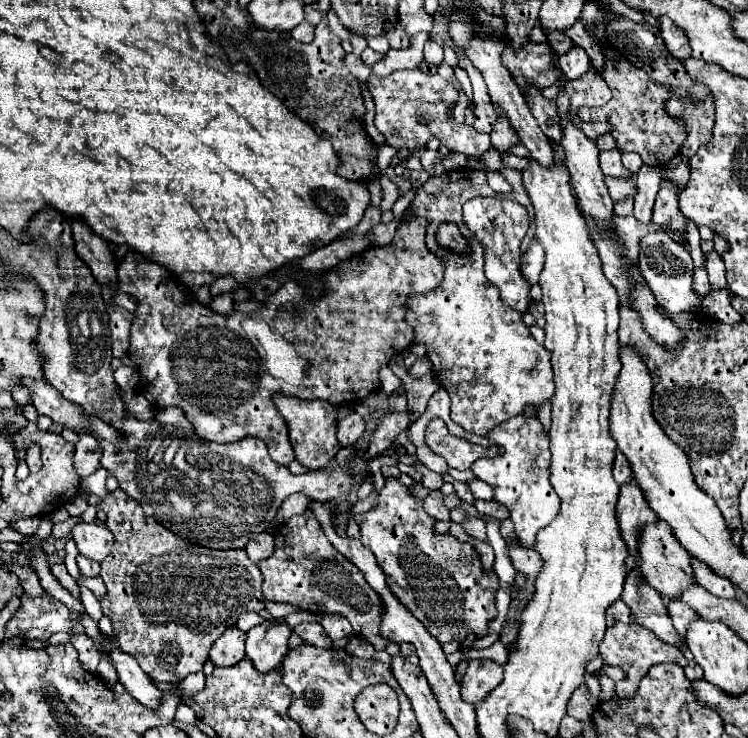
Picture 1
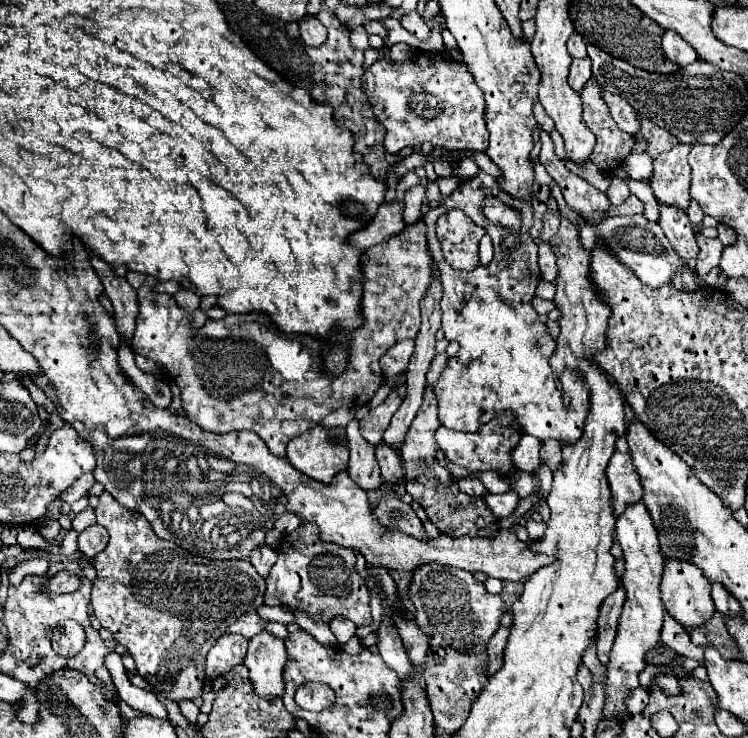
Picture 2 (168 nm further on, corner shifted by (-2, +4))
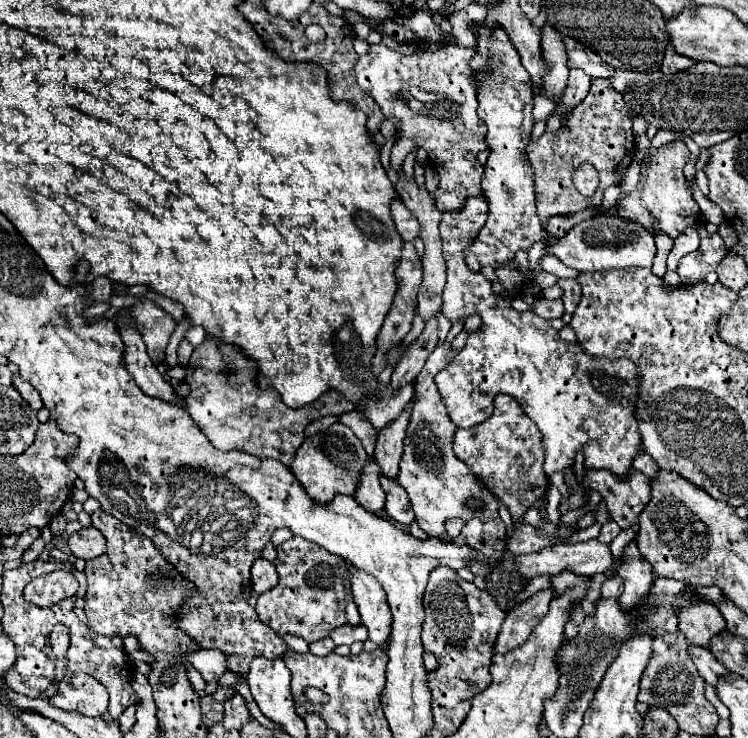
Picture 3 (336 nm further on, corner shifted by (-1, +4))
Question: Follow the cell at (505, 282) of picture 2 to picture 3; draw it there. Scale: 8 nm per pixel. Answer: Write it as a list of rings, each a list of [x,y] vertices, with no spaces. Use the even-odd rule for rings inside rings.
[[[477,195],[477,197],[469,197],[469,199],[465,201],[465,207],[463,207],[461,211],[443,213],[443,221],[441,221],[443,259],[445,259],[445,263],[447,263],[447,285],[445,285],[445,289],[443,289],[443,307],[441,307],[441,313],[443,313],[451,323],[455,323],[455,321],[465,321],[465,319],[471,317],[471,315],[479,315],[479,317],[483,319],[481,329],[475,331],[475,333],[471,333],[471,335],[467,337],[465,347],[457,353],[457,357],[449,363],[449,367],[445,367],[443,371],[439,371],[437,377],[435,377],[437,389],[439,389],[439,393],[441,393],[441,401],[443,401],[443,405],[447,407],[449,419],[453,421],[455,427],[461,427],[461,429],[475,427],[477,423],[483,423],[485,419],[489,419],[489,415],[493,413],[493,399],[495,399],[499,393],[513,395],[513,397],[521,403],[521,409],[529,415],[529,419],[533,419],[533,423],[539,427],[539,431],[541,431],[541,435],[543,435],[543,445],[545,445],[545,463],[543,463],[543,471],[545,471],[547,475],[571,467],[571,465],[573,465],[573,459],[575,459],[575,455],[577,455],[577,451],[583,451],[583,453],[585,453],[585,467],[589,467],[589,469],[607,469],[607,471],[611,471],[611,473],[615,473],[615,475],[619,475],[619,477],[627,475],[629,469],[631,469],[633,457],[635,457],[635,455],[639,453],[639,449],[641,449],[641,435],[639,435],[639,431],[637,431],[637,419],[635,419],[635,401],[637,401],[637,367],[635,367],[635,363],[631,363],[629,359],[611,361],[611,359],[605,359],[605,357],[591,357],[591,355],[587,355],[579,345],[563,343],[563,341],[557,337],[557,331],[551,327],[551,323],[549,323],[547,319],[541,319],[539,315],[533,315],[533,311],[523,311],[523,313],[519,313],[519,311],[515,311],[515,309],[511,307],[513,299],[515,299],[517,295],[521,295],[521,291],[523,291],[525,275],[527,275],[527,269],[529,269],[527,251],[517,251],[517,255],[515,255],[513,261],[509,261],[509,263],[505,263],[505,265],[501,265],[501,267],[495,269],[495,275],[497,275],[499,283],[503,285],[503,291],[501,291],[501,293],[495,293],[495,291],[493,291],[491,281],[489,281],[487,277],[483,277],[481,273],[473,273],[473,271],[465,265],[463,247],[465,247],[465,243],[471,243],[473,239],[476,238],[477,231],[479,231],[485,225],[485,221],[487,221],[487,215],[489,215],[489,203],[487,203],[487,199],[485,199],[483,195]]]

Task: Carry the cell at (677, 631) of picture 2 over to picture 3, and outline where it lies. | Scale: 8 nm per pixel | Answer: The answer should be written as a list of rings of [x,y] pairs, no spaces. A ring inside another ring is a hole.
[[[691,645],[691,647],[689,647],[689,657],[691,657],[693,663],[697,665],[699,675],[701,675],[707,683],[711,683],[711,685],[715,685],[719,677],[729,675],[729,671],[711,655],[711,651],[709,651],[707,647]]]

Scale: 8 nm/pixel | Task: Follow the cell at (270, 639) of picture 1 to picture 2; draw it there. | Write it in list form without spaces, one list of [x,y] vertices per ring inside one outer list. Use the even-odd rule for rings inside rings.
[[[264,631],[256,635],[244,659],[250,671],[250,683],[262,699],[276,699],[284,695],[284,665],[286,665],[284,641]]]

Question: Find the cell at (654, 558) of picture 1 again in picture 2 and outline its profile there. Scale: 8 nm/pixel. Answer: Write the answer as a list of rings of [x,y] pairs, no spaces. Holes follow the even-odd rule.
[[[666,563],[664,565],[664,575],[662,575],[662,599],[666,605],[666,611],[686,629],[696,629],[706,625],[712,615],[716,613],[714,601],[710,597],[710,581],[698,571],[698,567],[690,567],[690,563]]]

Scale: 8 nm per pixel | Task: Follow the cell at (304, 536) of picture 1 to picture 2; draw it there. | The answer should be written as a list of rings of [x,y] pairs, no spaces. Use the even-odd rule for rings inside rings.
[[[300,523],[300,527],[294,533],[284,535],[280,539],[278,561],[274,563],[274,567],[266,579],[264,603],[266,605],[286,605],[286,607],[290,607],[290,611],[304,611],[314,621],[322,621],[322,623],[330,623],[334,617],[340,615],[340,617],[354,621],[358,627],[372,625],[372,615],[370,615],[370,605],[368,605],[370,595],[368,595],[364,581],[356,573],[354,563],[356,563],[356,555],[350,549],[338,547],[334,543],[322,543],[318,539],[318,527],[310,527],[310,523]]]

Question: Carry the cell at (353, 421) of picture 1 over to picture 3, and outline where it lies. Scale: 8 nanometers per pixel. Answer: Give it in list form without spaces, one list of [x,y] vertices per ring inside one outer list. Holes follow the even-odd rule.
[[[367,457],[365,467],[361,471],[361,483],[357,485],[355,499],[369,511],[377,513],[385,505],[385,493],[379,485],[379,471],[377,471],[377,461],[375,457]]]

